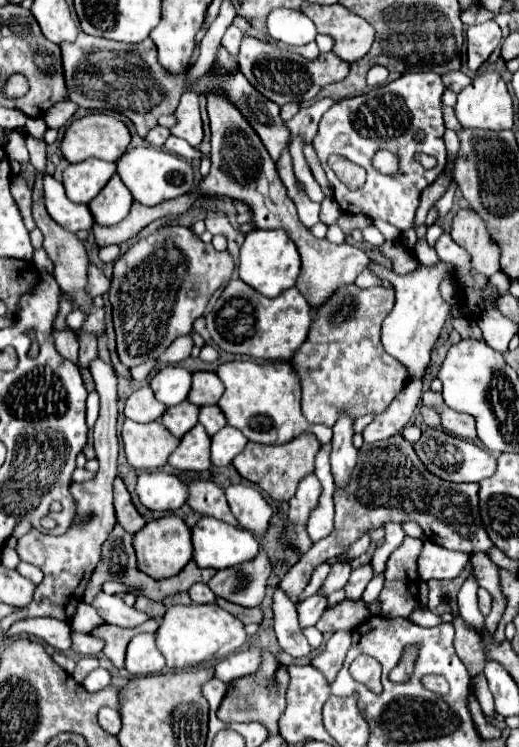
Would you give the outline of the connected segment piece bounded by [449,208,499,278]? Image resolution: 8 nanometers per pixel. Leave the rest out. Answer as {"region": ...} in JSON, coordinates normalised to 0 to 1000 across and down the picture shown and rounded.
{"region":[[[908,278],[881,284],[865,313],[877,321],[877,327],[900,332],[911,364],[942,372],[950,369],[950,364],[961,361],[961,329],[946,321],[927,292],[915,284],[908,284]]]}

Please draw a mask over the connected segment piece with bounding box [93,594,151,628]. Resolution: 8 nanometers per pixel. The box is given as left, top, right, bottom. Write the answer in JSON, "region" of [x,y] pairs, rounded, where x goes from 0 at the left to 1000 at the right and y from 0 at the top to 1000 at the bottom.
{"region":[[[191,795],[179,803],[179,814],[191,819],[191,825],[206,835],[237,838],[237,841],[256,841],[276,833],[283,833],[291,825],[279,819],[268,819],[260,814],[249,814],[233,798],[210,798],[210,795]]]}

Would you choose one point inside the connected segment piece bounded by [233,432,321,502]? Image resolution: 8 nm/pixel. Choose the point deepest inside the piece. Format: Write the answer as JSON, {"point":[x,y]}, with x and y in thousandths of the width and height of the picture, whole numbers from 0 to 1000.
{"point":[532,628]}

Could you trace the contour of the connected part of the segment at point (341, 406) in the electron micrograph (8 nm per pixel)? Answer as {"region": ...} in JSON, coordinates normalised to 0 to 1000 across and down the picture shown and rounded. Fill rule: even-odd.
{"region":[[[730,382],[696,391],[645,391],[611,415],[611,423],[603,423],[603,434],[588,461],[565,477],[565,493],[572,493],[580,506],[580,519],[584,519],[580,549],[595,565],[642,568],[657,549],[669,549],[680,557],[699,557],[711,552],[734,554],[773,525],[773,519],[788,509],[788,498],[780,498],[780,490],[757,477],[750,477],[730,458],[734,431],[753,418],[757,407],[761,407],[757,384],[742,386]]]}

